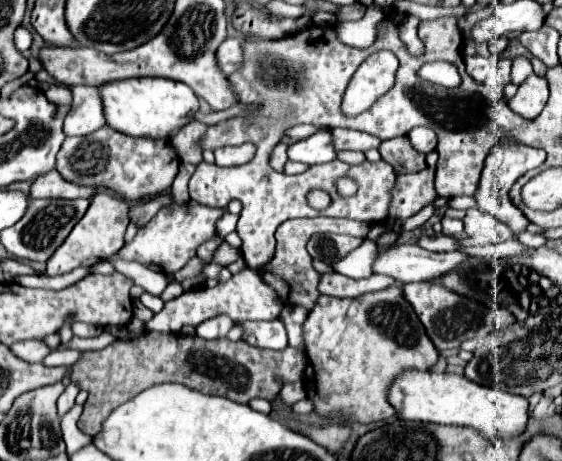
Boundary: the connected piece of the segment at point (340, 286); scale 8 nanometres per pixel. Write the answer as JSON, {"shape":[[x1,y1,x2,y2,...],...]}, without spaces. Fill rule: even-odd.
{"shape":[[326,272,320,274,320,292,322,294,330,294,330,296,340,296,340,298,356,298,360,294,366,292,374,292,380,290,384,286,392,286,394,282,386,276,374,274,370,278,362,278,362,280,354,280,336,272]]}

